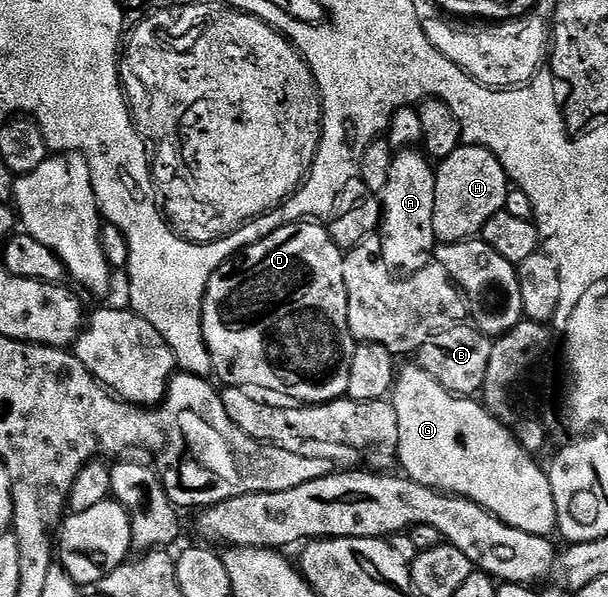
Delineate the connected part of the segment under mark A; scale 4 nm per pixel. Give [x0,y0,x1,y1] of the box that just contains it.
[379,148,438,275]

